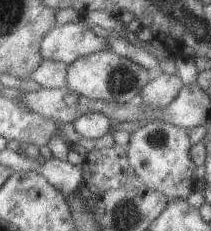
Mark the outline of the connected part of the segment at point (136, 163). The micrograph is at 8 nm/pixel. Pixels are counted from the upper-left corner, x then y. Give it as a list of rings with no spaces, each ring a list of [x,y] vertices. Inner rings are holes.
[[[159,119],[150,120],[129,135],[125,151],[129,167],[144,186],[164,195],[167,202],[170,202],[174,199],[186,200],[195,190],[195,166],[188,154],[190,147],[189,136],[184,128],[178,128]]]

